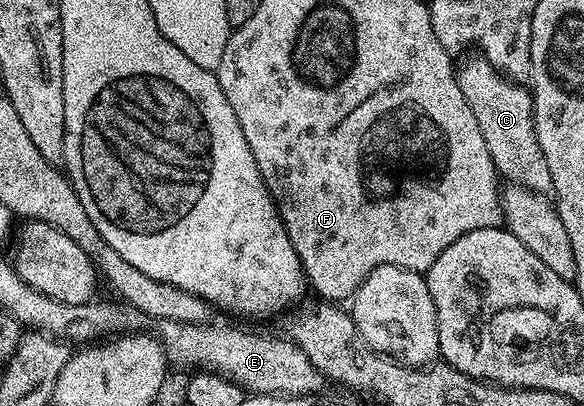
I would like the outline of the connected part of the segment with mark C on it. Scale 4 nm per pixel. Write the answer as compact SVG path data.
M474 58L458 64L457 74L461 93L465 93L465 101L469 101L473 117L477 117L481 137L485 137L485 146L489 149L489 157L493 157L496 172L508 184L524 187L533 194L550 196L553 177L549 173L548 163L545 162L545 153L541 153L541 145L537 145L530 90L498 71L488 59Z

